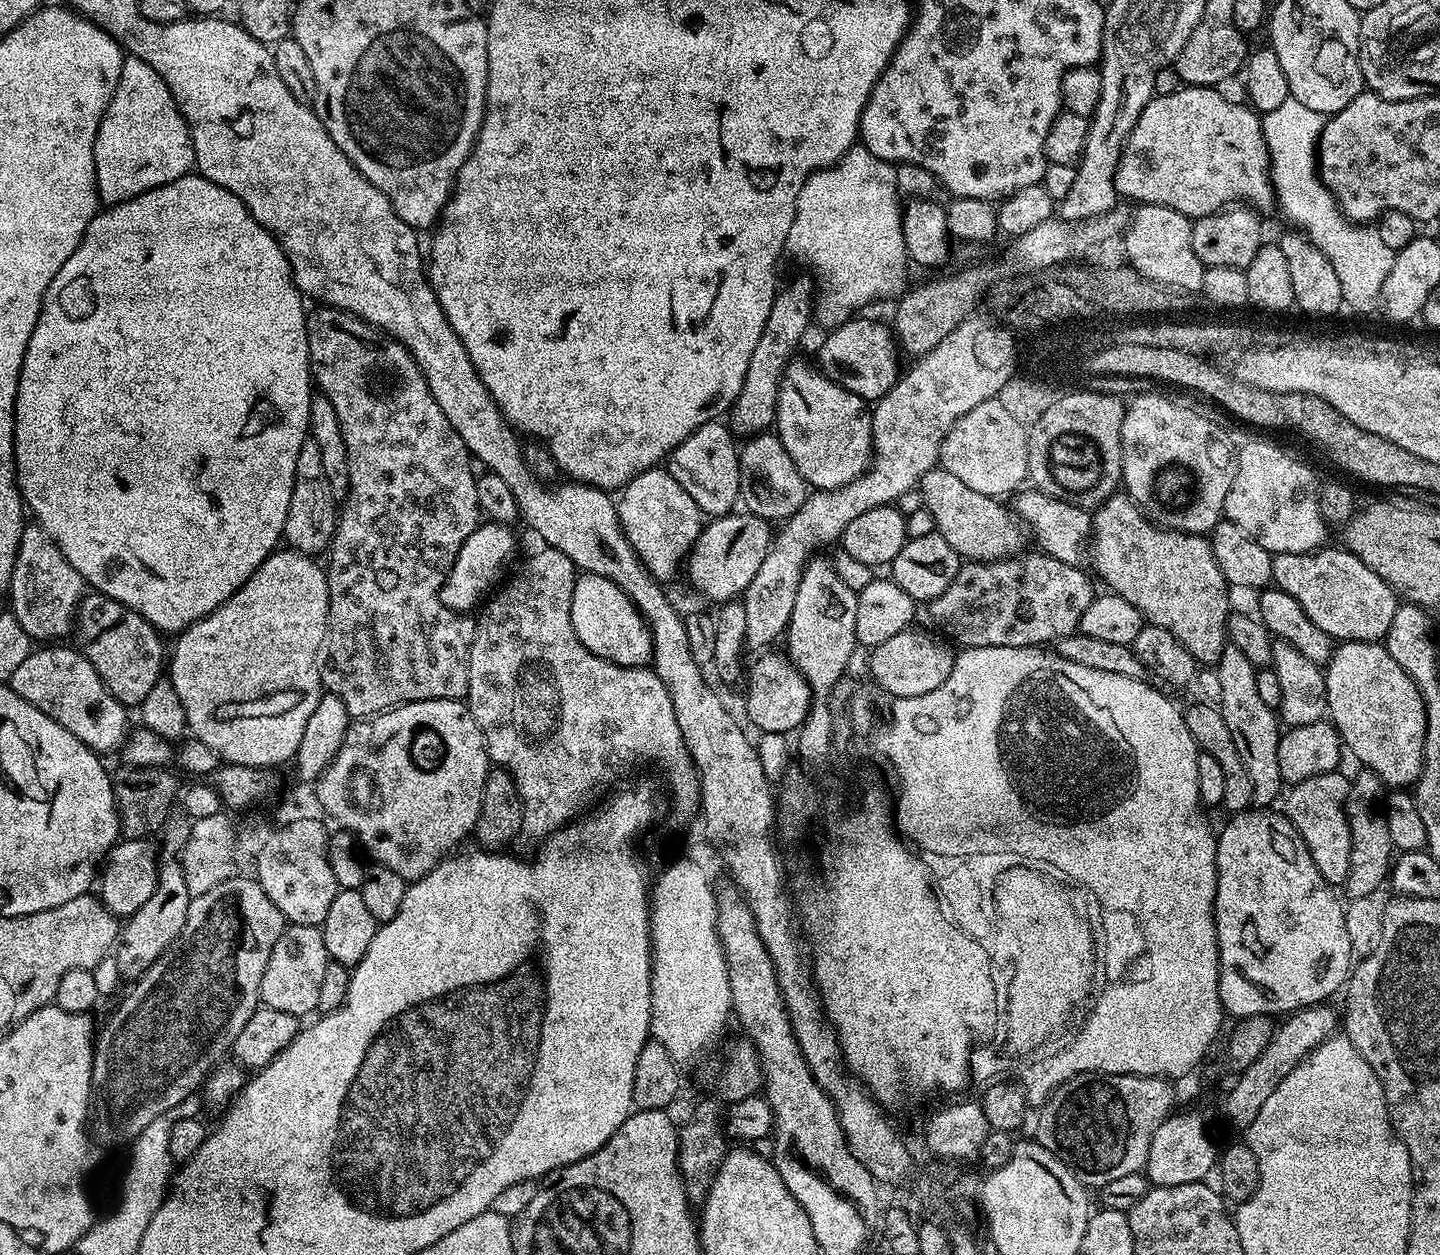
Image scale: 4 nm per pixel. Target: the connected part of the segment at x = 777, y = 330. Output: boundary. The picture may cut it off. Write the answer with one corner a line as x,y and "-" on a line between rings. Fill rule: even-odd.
803,275
792,279
786,286
779,287
770,310
770,318
766,318
762,338
758,338
758,346
754,346
754,354
750,354
750,366
746,366
742,390
738,390
738,398
732,403
731,427
744,438
763,433
775,425
778,394
784,371
796,354
796,347
808,328
808,320
810,324
814,316
814,282
809,275

